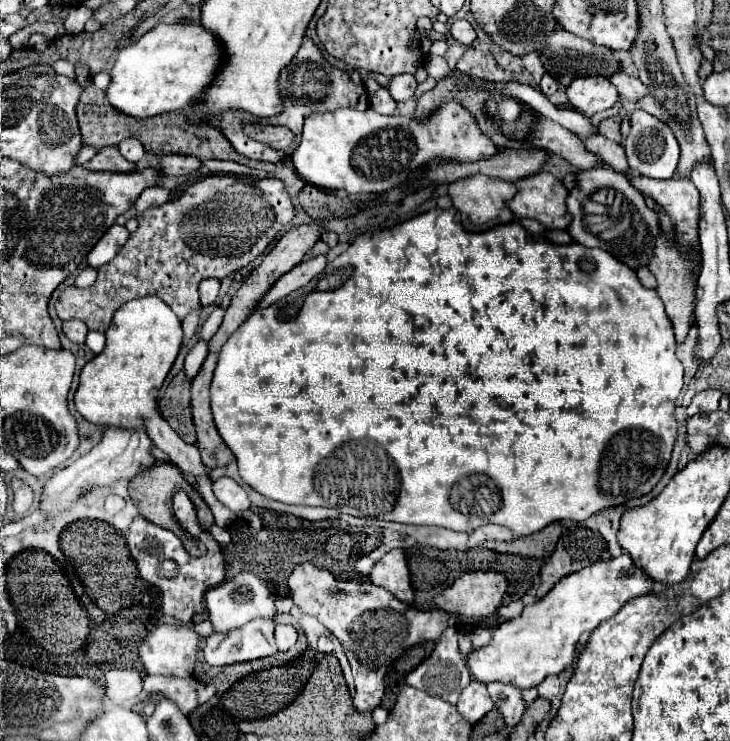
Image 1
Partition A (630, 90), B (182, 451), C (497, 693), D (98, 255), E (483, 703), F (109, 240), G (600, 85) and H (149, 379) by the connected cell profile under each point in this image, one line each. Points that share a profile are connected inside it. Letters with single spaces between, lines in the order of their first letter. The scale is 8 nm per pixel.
A
B H
C
D F
E
G

